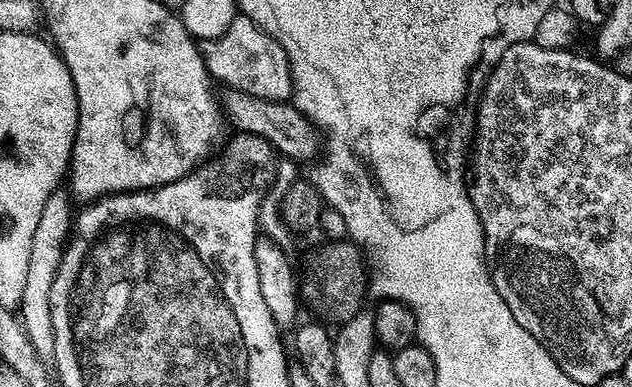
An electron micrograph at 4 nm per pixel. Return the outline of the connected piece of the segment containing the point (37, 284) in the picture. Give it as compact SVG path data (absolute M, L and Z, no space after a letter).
M58 188L43 204L43 216L39 216L39 225L35 227L35 237L31 239L31 260L27 260L27 281L23 287L23 300L19 307L19 317L25 324L25 331L35 348L37 358L47 368L53 366L55 356L55 328L51 328L51 284L59 268L65 248L71 238L71 223L75 210L69 207L71 198L64 189Z

